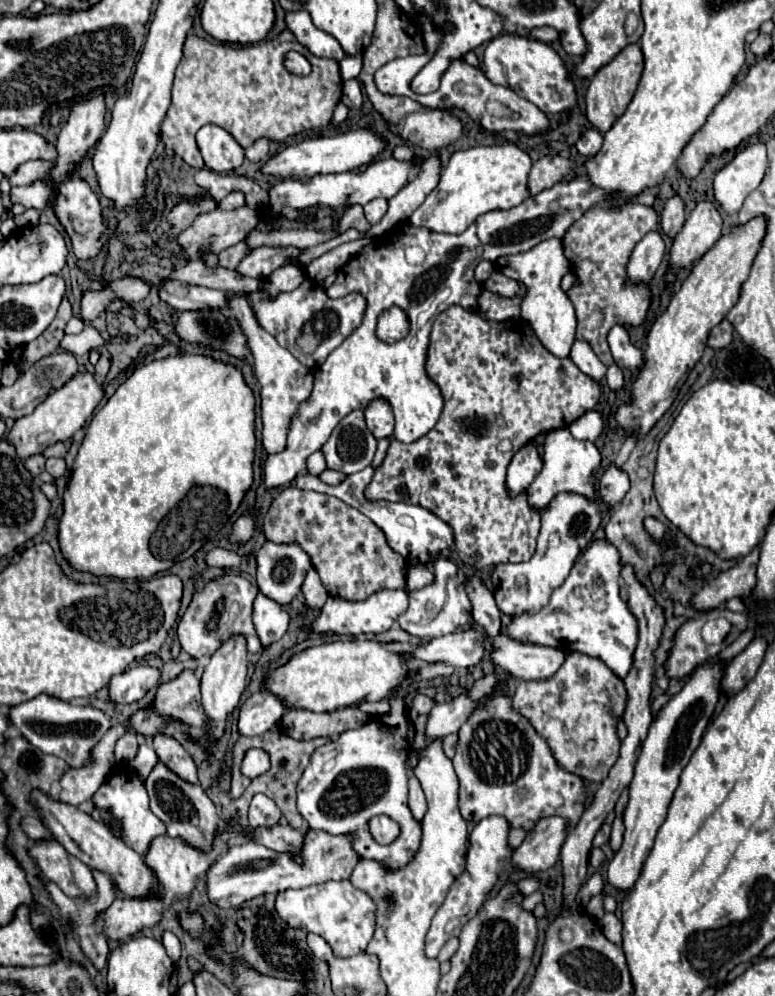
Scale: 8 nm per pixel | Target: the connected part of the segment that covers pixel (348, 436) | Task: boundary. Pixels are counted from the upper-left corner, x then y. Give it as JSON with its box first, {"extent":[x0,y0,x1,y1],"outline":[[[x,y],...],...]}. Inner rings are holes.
{"extent":[323,416,377,474],"outline":[[[347,416],[343,418],[329,440],[323,444],[327,468],[339,470],[343,474],[355,474],[367,468],[373,460],[377,448],[375,436],[365,428],[365,420]],[[345,424],[345,428],[343,428]]]}

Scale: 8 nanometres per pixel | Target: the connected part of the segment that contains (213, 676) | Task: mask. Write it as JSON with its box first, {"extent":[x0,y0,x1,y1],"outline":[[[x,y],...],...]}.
{"extent":[201,636,247,740],"outline":[[[235,636],[221,644],[221,648],[211,656],[209,664],[203,670],[201,678],[201,704],[207,716],[207,736],[213,740],[219,740],[225,734],[227,716],[237,708],[241,692],[247,684],[247,648],[245,638]]]}

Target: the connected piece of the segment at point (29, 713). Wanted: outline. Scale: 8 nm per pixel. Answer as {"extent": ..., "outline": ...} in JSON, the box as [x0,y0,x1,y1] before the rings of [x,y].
{"extent":[7,696,111,768],"outline":[[[35,696],[25,704],[17,704],[7,712],[9,722],[21,730],[21,734],[41,752],[63,758],[71,768],[85,766],[91,762],[89,752],[103,738],[103,734],[111,728],[111,718],[105,716],[99,708],[81,706],[57,700],[53,696]]]}

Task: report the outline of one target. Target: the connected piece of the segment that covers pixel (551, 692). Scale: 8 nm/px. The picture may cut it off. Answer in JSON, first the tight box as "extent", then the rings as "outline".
{"extent":[511,652,627,782],"outline":[[[567,652],[563,666],[549,680],[519,682],[511,698],[511,708],[517,710],[521,716],[525,716],[535,728],[535,732],[547,740],[557,764],[567,772],[593,782],[603,782],[611,766],[617,762],[621,740],[617,738],[615,726],[623,718],[625,704],[627,704],[627,692],[623,680],[617,678],[603,660],[585,656],[583,652]]]}

